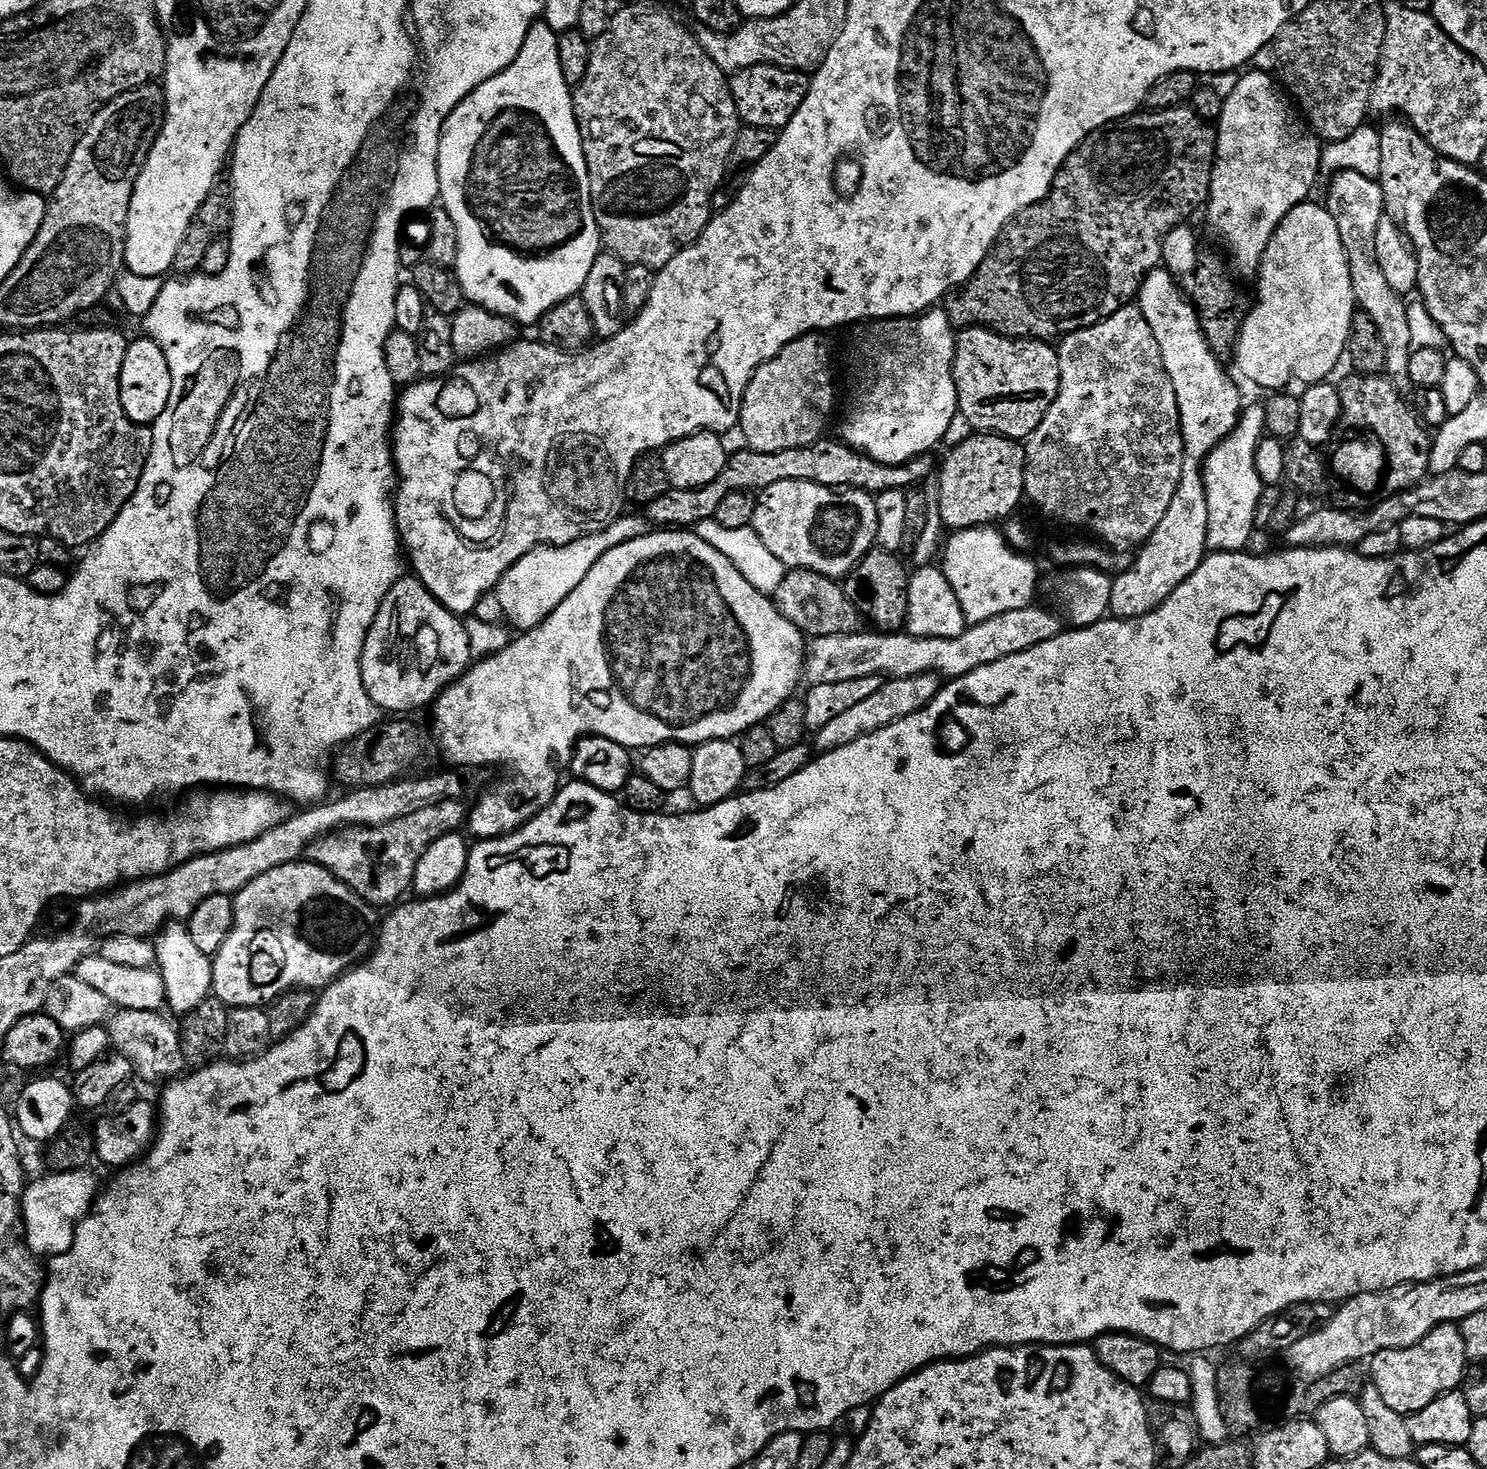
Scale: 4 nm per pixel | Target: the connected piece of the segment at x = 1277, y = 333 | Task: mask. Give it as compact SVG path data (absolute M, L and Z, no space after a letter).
M1305 202L1299 204L1274 230L1270 242L1266 246L1266 254L1260 263L1258 281L1260 289L1256 292L1256 305L1251 305L1250 311L1244 317L1244 325L1240 327L1240 339L1236 342L1234 361L1240 367L1240 372L1252 384L1257 384L1260 388L1272 388L1268 390L1284 390L1287 384L1292 384L1297 380L1301 386L1319 384L1329 379L1331 372L1335 370L1336 363L1340 359L1345 359L1346 349L1349 347L1349 336L1352 334L1352 319L1358 312L1356 296L1351 286L1350 266L1348 265L1346 250L1343 248L1342 237L1335 224L1335 218L1328 213L1324 206Z

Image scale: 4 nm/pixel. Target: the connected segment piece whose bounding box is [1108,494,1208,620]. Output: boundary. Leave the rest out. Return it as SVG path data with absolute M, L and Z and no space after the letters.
M1206 494L1202 496L1174 496L1170 498L1170 506L1166 514L1162 514L1162 522L1158 522L1158 530L1150 534L1150 538L1135 553L1128 567L1112 580L1112 593L1108 611L1117 620L1133 620L1139 616L1150 614L1194 570L1208 552L1208 511L1206 510Z

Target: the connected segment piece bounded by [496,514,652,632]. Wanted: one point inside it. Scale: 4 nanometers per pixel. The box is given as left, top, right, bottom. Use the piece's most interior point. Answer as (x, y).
(534, 587)

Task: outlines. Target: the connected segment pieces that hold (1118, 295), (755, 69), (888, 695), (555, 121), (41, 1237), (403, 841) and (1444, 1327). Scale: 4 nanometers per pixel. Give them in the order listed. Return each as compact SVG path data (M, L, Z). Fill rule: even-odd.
M1191 106L1171 108L1161 112L1141 110L1124 117L1123 120L1115 120L1113 124L1099 128L1097 132L1090 133L1066 158L1066 162L1054 178L1052 191L1048 193L1047 198L1020 211L1000 231L1000 236L996 243L992 245L991 252L980 263L975 274L943 301L942 307L947 312L948 320L953 329L990 328L1002 336L1052 342L1057 338L1067 336L1069 332L1077 332L1080 328L1089 328L1106 318L1110 318L1119 308L1135 301L1144 277L1155 268L1161 267L1161 248L1167 233L1175 226L1183 225L1188 220L1187 216L1194 215L1199 208L1201 211L1207 205L1210 186L1212 185L1212 168L1215 164L1216 128L1209 121L1203 120Z
M773 64L750 66L741 72L731 73L732 101L741 121L749 128L771 128L783 130L790 118L802 106L808 93L810 80L805 73L790 68L779 68Z
M930 672L911 676L910 678L885 679L880 689L874 694L870 694L870 698L858 702L858 706L846 710L846 714L838 714L838 718L834 718L834 722L826 722L826 726L818 729L815 733L817 744L815 744L815 747L817 749L820 747L819 751L821 753L832 752L836 748L854 742L859 736L868 736L870 733L879 730L879 728L890 726L896 720L920 712L940 693L941 687L941 677Z
M545 22L533 24L518 58L506 70L502 70L494 78L482 82L470 95L444 119L444 128L440 131L438 146L438 182L440 183L439 203L450 214L454 221L454 230L458 230L458 254L454 271L456 281L462 286L465 301L475 307L485 308L499 316L515 322L517 325L535 325L540 317L548 313L556 304L568 300L581 291L586 282L590 268L602 251L602 241L598 222L592 209L592 195L588 181L588 167L584 157L584 143L580 137L580 127L576 121L574 92L562 74L562 66L558 60L558 42L560 37Z
M91 1169L46 1174L34 1182L29 1181L21 1195L26 1243L31 1254L37 1258L51 1258L69 1252L77 1226L92 1210L100 1192L98 1178Z
M443 800L414 810L412 814L406 814L394 822L386 822L373 828L341 828L338 832L321 836L312 845L311 859L337 876L365 905L395 906L409 895L413 887L415 867L427 848L443 835L459 833L465 827L469 809L463 808L464 806L458 800Z
M1439 1324L1433 1332L1426 1334L1414 1346L1382 1350L1371 1357L1370 1384L1382 1394L1382 1402L1390 1406L1399 1416L1405 1418L1418 1410L1426 1410L1446 1392L1455 1392L1464 1384L1466 1371L1464 1364L1469 1363L1466 1342L1456 1324Z

